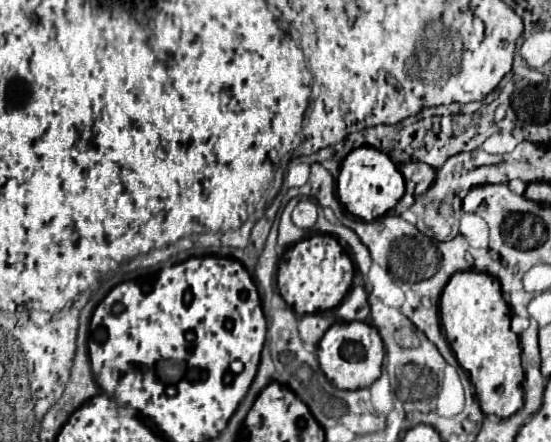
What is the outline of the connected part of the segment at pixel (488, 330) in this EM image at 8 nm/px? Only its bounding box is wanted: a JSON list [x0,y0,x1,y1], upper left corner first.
[441,273,523,417]

